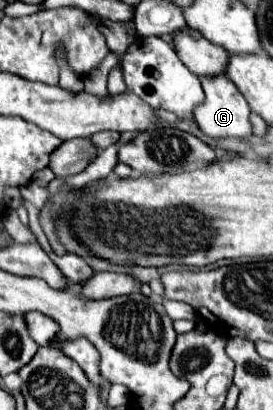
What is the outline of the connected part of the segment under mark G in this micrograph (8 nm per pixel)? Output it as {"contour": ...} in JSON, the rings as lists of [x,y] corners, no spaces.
{"contour":[[[224,75],[224,77],[200,77],[202,89],[206,93],[204,103],[194,111],[194,121],[198,123],[200,133],[204,133],[210,139],[248,139],[252,137],[252,123],[250,123],[250,107],[246,105],[246,99],[242,93],[238,93],[238,87]]]}

